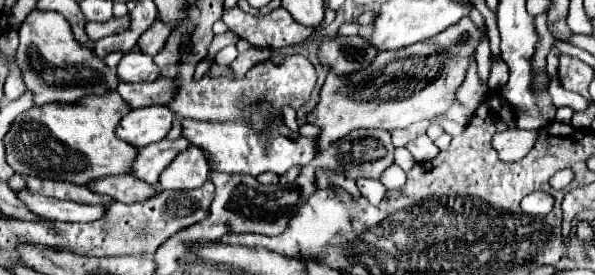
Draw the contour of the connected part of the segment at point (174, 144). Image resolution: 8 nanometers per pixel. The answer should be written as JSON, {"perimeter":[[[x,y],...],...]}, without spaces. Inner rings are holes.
{"perimeter":[[[162,139],[158,143],[152,143],[150,147],[142,147],[138,151],[136,161],[132,163],[132,175],[146,183],[158,183],[160,173],[172,163],[172,159],[184,151],[184,147],[190,145],[186,139]]]}

